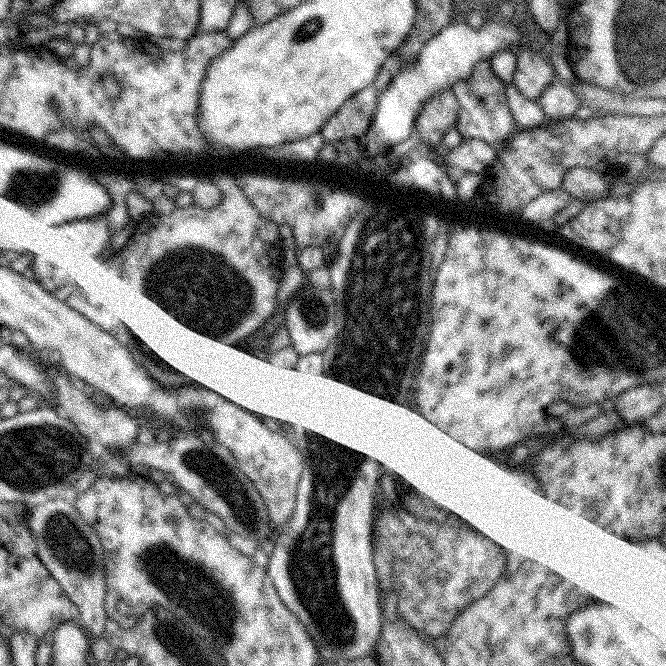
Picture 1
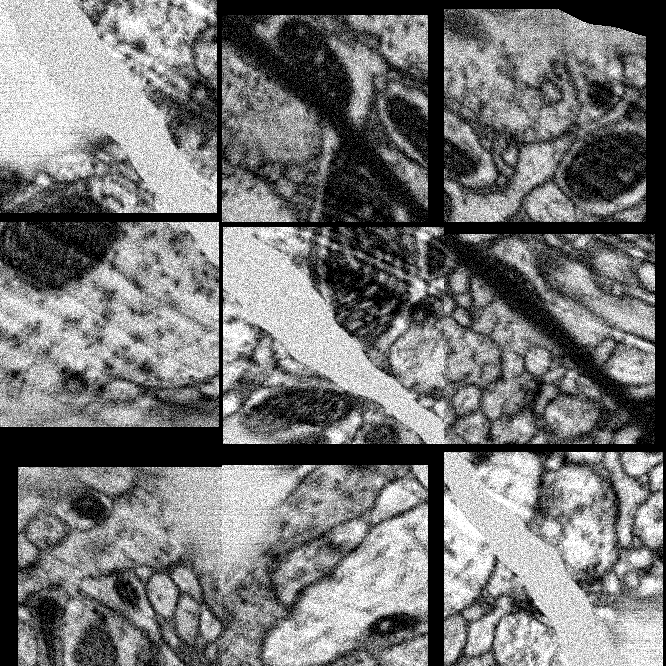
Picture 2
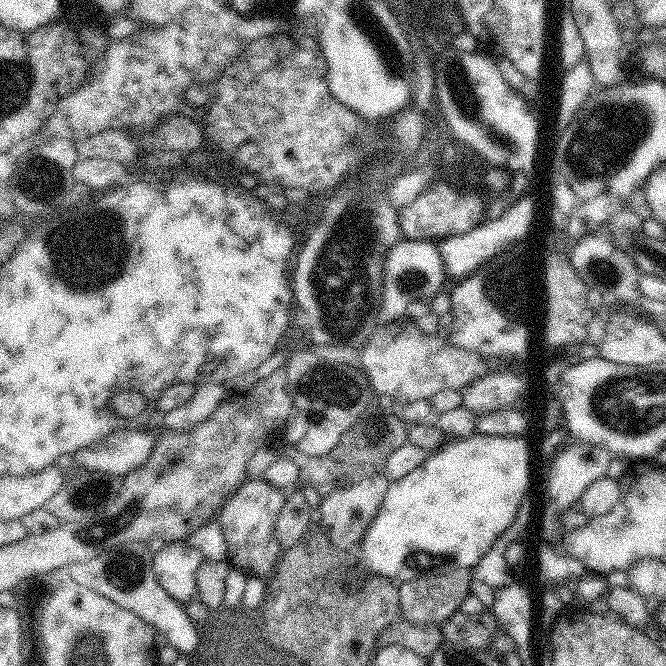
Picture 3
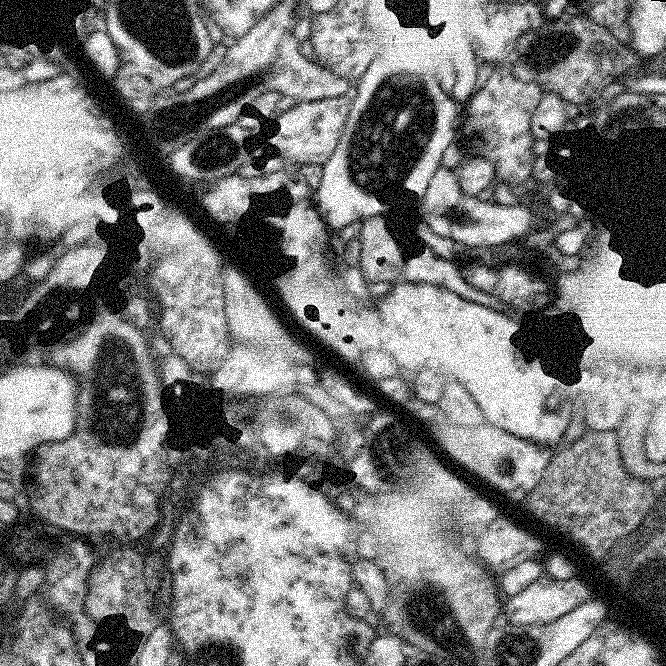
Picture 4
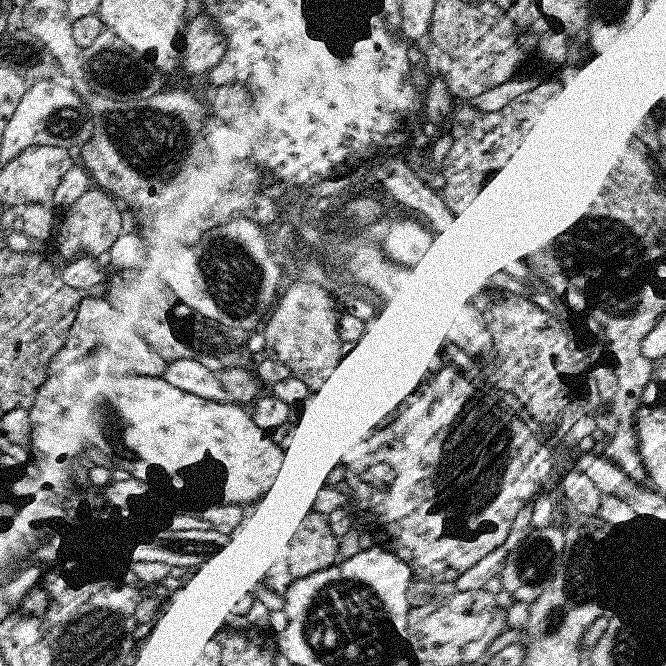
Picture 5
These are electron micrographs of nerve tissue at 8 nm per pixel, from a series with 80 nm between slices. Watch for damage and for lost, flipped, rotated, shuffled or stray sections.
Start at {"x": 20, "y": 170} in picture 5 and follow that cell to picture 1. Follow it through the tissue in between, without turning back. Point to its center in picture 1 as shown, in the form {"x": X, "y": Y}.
{"x": 559, "y": 101}

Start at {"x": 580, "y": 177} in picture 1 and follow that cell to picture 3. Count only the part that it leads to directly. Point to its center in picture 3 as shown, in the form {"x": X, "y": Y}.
{"x": 121, "y": 453}

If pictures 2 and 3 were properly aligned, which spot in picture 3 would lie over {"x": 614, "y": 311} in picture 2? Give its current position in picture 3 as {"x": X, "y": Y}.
{"x": 609, "y": 306}

